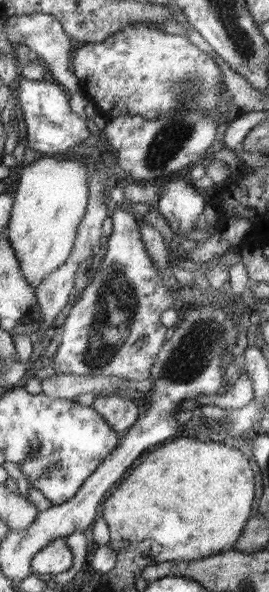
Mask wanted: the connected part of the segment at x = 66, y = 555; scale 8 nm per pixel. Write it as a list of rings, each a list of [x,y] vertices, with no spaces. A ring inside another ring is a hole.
[[[65,537],[48,542],[31,561],[32,573],[58,575],[72,567],[73,553],[68,549]]]

